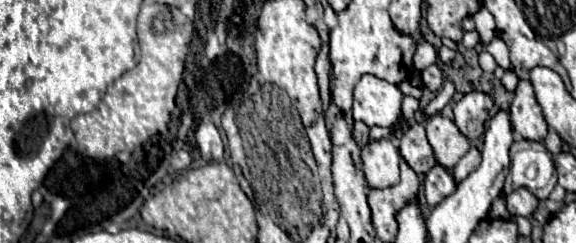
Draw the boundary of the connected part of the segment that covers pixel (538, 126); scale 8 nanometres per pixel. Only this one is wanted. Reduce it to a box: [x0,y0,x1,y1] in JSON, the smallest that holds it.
[511,77,547,141]

